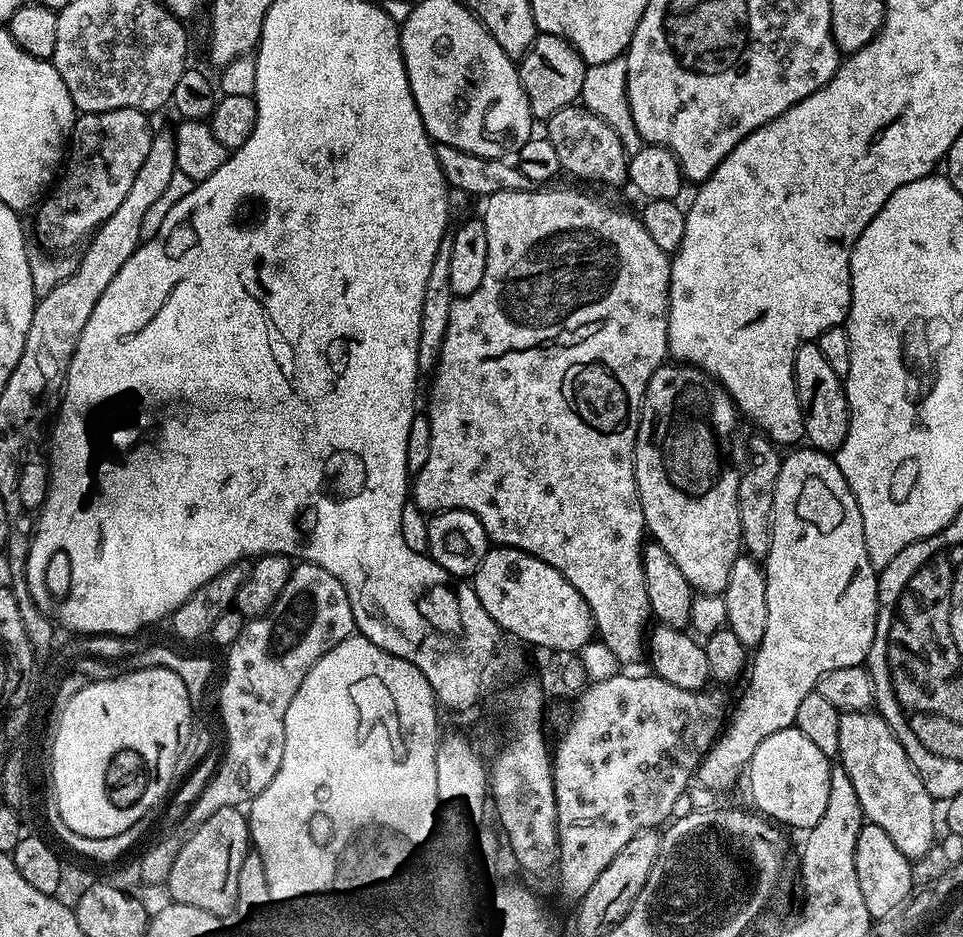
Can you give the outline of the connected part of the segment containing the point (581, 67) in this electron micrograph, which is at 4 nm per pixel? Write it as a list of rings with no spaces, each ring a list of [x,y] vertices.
[[[537,35],[528,53],[519,57],[518,67],[522,90],[537,121],[546,122],[558,110],[579,101],[586,65],[578,50],[567,40],[557,36]]]

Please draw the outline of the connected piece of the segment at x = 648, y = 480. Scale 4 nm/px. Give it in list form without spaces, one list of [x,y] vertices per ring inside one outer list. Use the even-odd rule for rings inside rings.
[[[665,362],[660,365],[659,370],[650,378],[650,382],[644,391],[644,404],[640,407],[640,425],[636,435],[636,451],[634,459],[636,462],[636,489],[640,495],[640,505],[644,515],[644,526],[647,535],[655,543],[670,554],[671,560],[682,570],[686,582],[697,593],[705,596],[714,596],[723,593],[726,582],[730,582],[730,566],[742,555],[742,545],[740,542],[740,527],[738,526],[738,482],[742,471],[742,444],[736,441],[736,431],[742,425],[742,417],[736,407],[736,403],[730,398],[726,391],[714,377],[701,370],[693,368],[691,364],[679,362]]]

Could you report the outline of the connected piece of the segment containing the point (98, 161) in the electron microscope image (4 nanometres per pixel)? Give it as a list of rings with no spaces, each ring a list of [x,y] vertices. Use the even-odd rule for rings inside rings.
[[[137,108],[77,115],[66,152],[66,167],[55,185],[56,193],[54,188],[34,212],[36,236],[46,247],[74,247],[83,236],[91,237],[106,218],[122,206],[138,169],[150,151],[154,128],[148,125],[148,120],[149,117]]]

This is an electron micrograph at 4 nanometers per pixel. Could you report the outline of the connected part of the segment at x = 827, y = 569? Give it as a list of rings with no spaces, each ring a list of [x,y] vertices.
[[[800,446],[783,457],[778,470],[778,482],[774,486],[774,506],[772,507],[772,537],[770,538],[770,554],[763,560],[762,567],[766,578],[766,634],[762,634],[762,642],[756,649],[750,660],[750,671],[747,673],[748,689],[744,697],[736,704],[736,709],[731,709],[726,720],[726,727],[717,736],[704,761],[700,763],[694,777],[695,783],[701,784],[708,792],[724,792],[739,776],[742,770],[747,769],[752,760],[754,750],[770,738],[770,734],[778,734],[778,730],[786,730],[796,723],[798,706],[806,694],[816,691],[816,683],[820,676],[828,671],[841,670],[843,667],[858,667],[863,665],[868,658],[868,651],[874,642],[874,630],[876,629],[876,615],[878,614],[878,572],[873,568],[870,558],[866,554],[866,542],[864,541],[864,527],[862,526],[862,514],[858,510],[858,502],[846,482],[840,467],[829,453],[820,452],[811,446]]]

